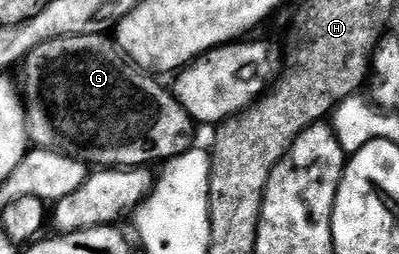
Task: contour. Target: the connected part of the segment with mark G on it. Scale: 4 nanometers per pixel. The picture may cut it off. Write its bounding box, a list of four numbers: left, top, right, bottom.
[20,33,196,170]

